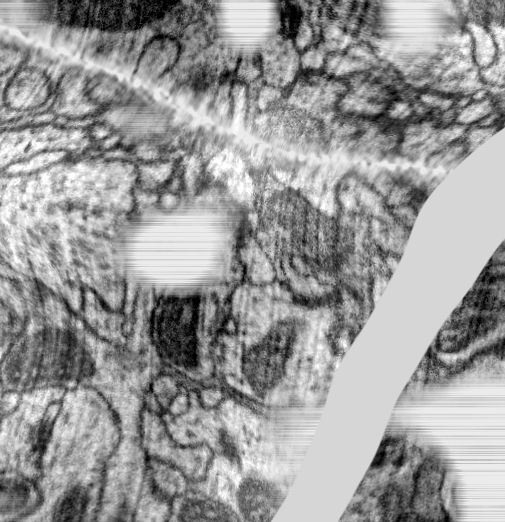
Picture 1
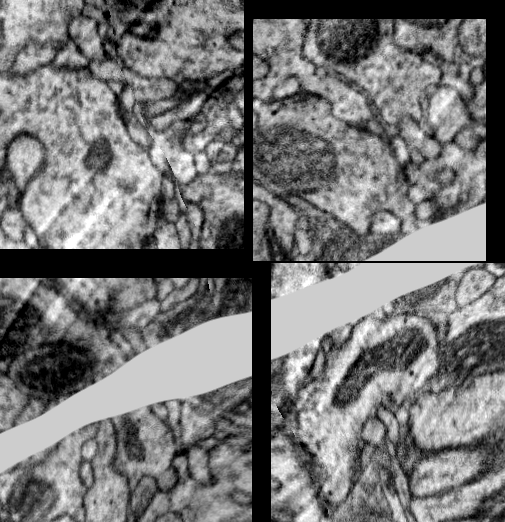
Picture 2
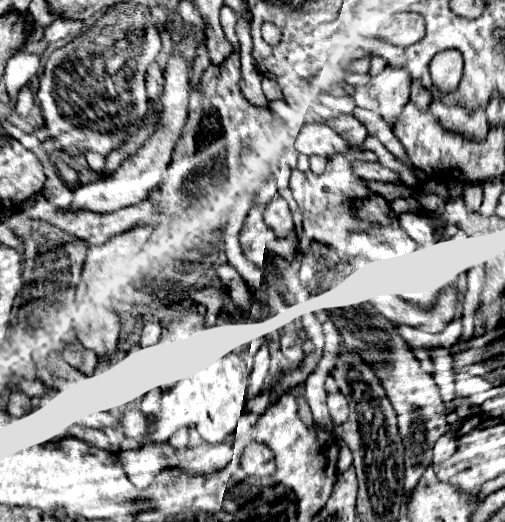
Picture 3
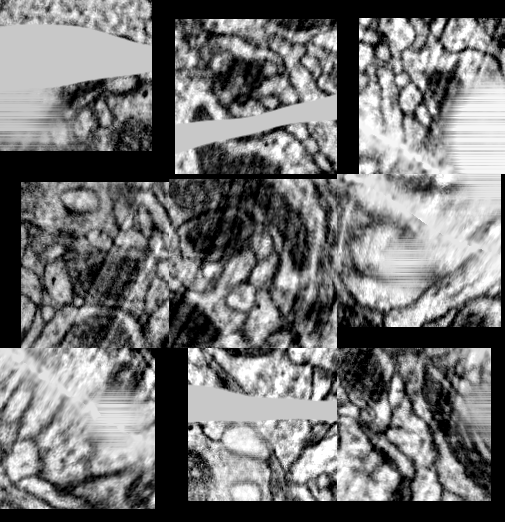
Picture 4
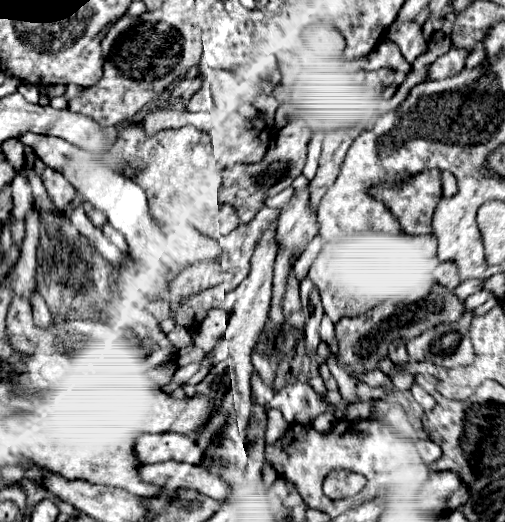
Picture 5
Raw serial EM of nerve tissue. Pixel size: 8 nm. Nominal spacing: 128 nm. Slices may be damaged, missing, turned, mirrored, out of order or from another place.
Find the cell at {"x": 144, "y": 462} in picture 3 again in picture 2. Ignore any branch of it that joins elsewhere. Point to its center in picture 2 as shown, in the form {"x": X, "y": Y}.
{"x": 398, "y": 354}

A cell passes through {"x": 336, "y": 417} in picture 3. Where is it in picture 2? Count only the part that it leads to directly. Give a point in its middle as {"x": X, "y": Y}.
{"x": 197, "y": 426}

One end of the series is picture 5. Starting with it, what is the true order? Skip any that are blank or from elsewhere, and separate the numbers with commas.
5, 4, 2, 1, 3

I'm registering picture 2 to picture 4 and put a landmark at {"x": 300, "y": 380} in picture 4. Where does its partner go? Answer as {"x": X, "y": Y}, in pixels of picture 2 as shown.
{"x": 406, "y": 71}

